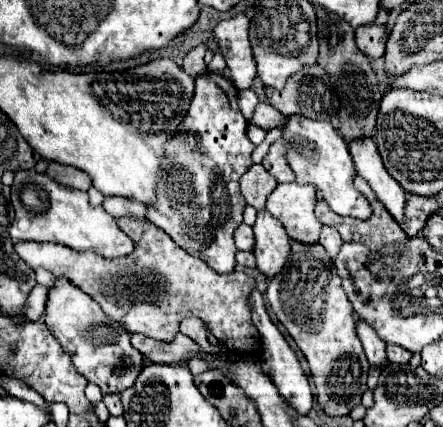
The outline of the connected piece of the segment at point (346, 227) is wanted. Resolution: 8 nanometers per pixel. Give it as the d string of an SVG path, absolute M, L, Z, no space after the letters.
M356 176L354 184L372 204L372 208L374 208L372 218L368 218L364 222L356 222L354 218L342 218L334 213L324 200L318 200L316 216L322 220L322 224L336 228L342 234L344 242L362 242L362 244L368 244L372 250L376 250L384 244L390 244L390 242L404 242L408 236L404 234L400 224L396 224L392 214L386 212L386 208L380 204L380 200L376 200L376 194L368 186L368 182L360 176Z

